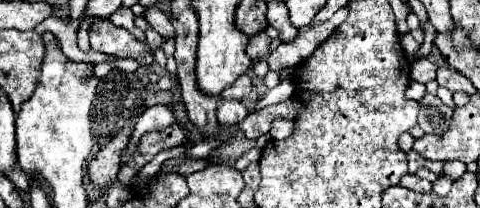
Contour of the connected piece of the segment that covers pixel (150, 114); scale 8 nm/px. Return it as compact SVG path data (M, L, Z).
M153 105L153 107L147 107L147 109L143 111L143 119L137 121L135 133L133 133L133 137L131 137L131 143L129 143L127 153L123 155L123 161L129 161L129 159L131 159L131 153L135 151L135 145L137 145L139 135L145 135L145 133L149 133L149 131L165 129L165 127L169 127L173 121L175 121L175 111L173 111L169 105Z

